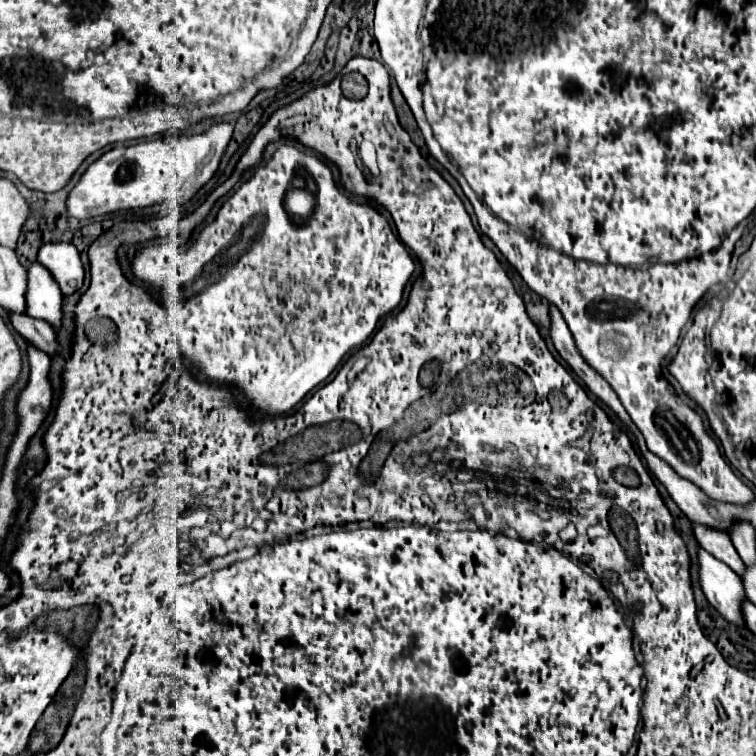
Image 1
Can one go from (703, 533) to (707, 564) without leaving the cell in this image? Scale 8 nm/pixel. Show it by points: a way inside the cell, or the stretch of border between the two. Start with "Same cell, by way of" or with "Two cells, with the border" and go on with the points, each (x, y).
Two cells, with the border (697, 544), (700, 544), (700, 547), (714, 555), (716, 559), (720, 559), (722, 563), (726, 563), (734, 573), (739, 574)

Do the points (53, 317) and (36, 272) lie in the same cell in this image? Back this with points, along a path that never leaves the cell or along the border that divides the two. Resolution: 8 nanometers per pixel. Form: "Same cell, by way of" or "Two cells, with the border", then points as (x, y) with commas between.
Same cell, by way of (46, 295)

